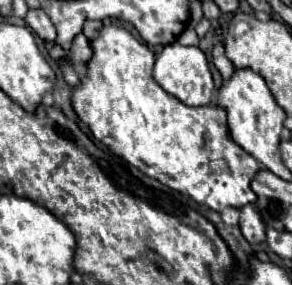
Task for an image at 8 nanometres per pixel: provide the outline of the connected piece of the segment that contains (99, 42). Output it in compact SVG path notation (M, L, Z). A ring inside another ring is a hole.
M103 26L99 36L89 40L93 56L81 76L79 86L73 88L71 102L81 122L89 126L93 136L103 142L113 154L121 156L143 174L159 180L161 184L191 196L195 202L221 212L229 206L243 208L245 204L257 202L257 194L251 190L251 180L261 170L261 164L247 154L233 138L227 126L227 112L217 104L187 106L169 92L165 92L153 78L154 52L141 40L137 40L123 26Z

